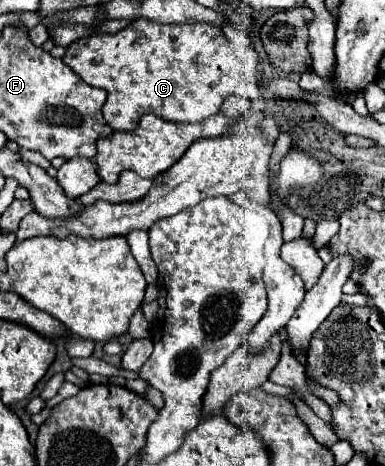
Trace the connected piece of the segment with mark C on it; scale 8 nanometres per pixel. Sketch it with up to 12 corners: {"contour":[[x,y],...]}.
{"contour":[[133,20],[63,56],[103,116],[201,122],[235,92],[219,26]]}

